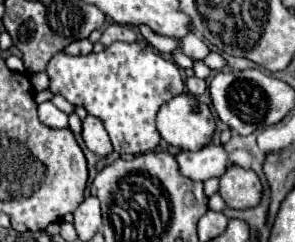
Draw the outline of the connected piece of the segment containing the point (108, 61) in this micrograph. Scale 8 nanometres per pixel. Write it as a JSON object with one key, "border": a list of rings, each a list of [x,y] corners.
{"border":[[[113,42],[103,52],[91,52],[87,56],[67,56],[59,52],[49,60],[45,72],[49,74],[49,90],[53,94],[61,94],[71,104],[85,106],[89,114],[101,118],[111,136],[111,144],[119,154],[155,150],[161,140],[161,134],[155,128],[157,110],[185,90],[179,66],[139,42]]]}

